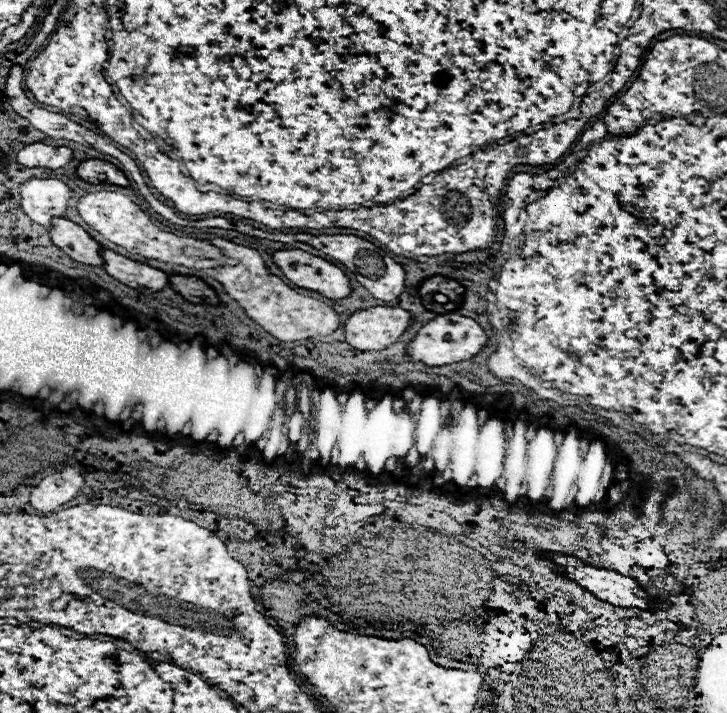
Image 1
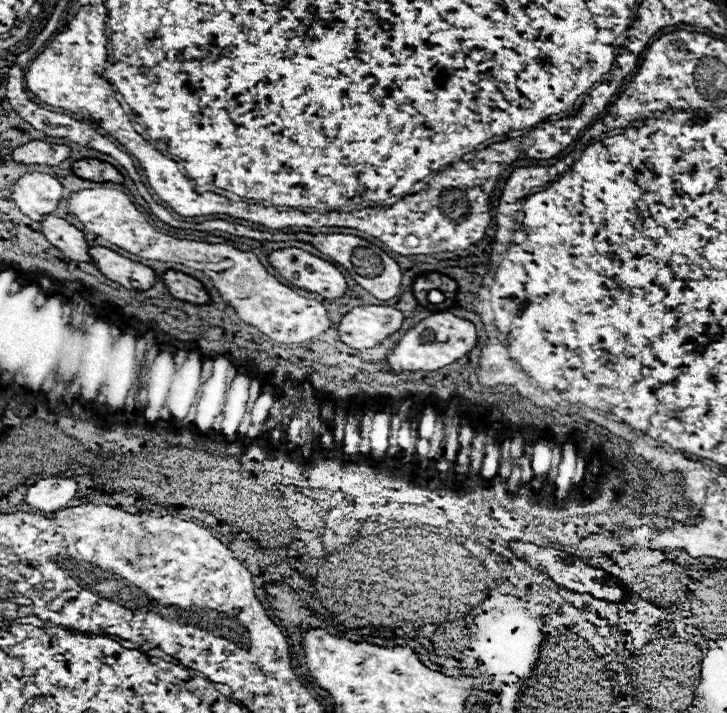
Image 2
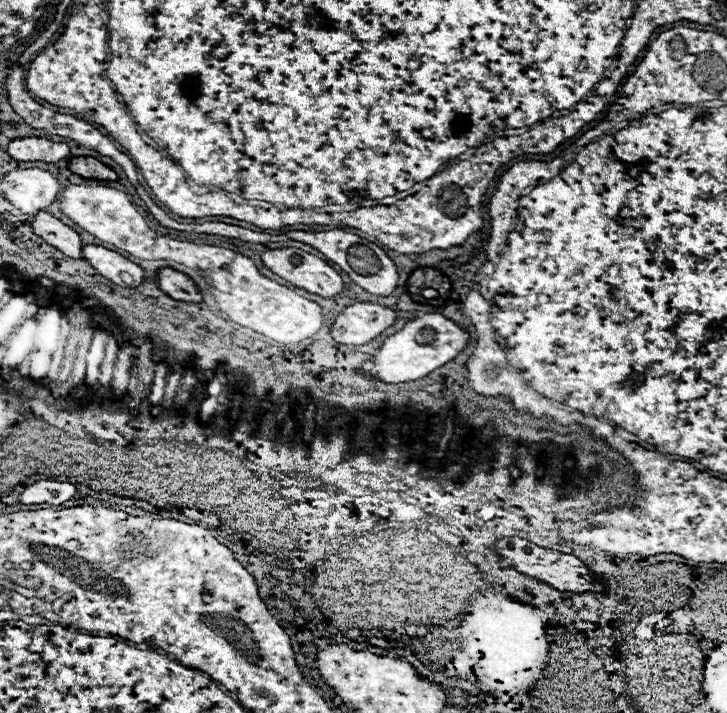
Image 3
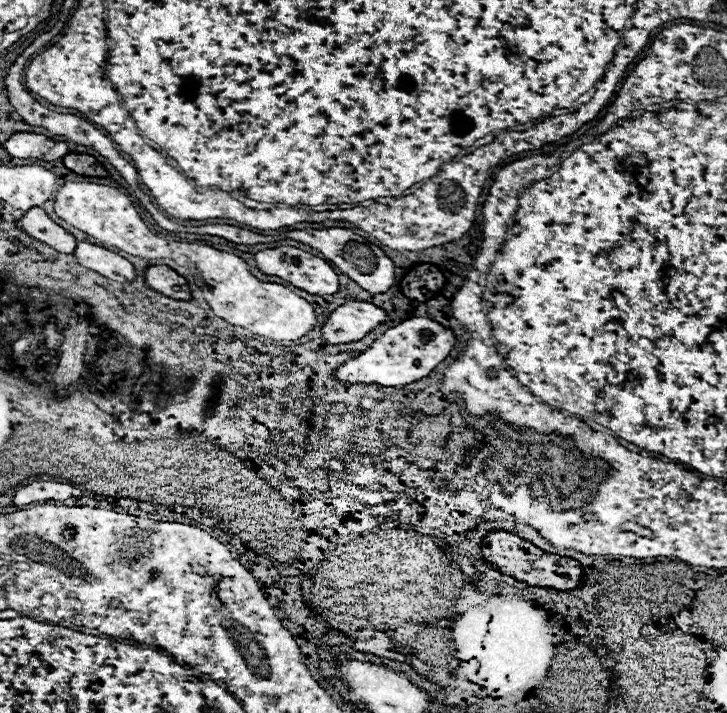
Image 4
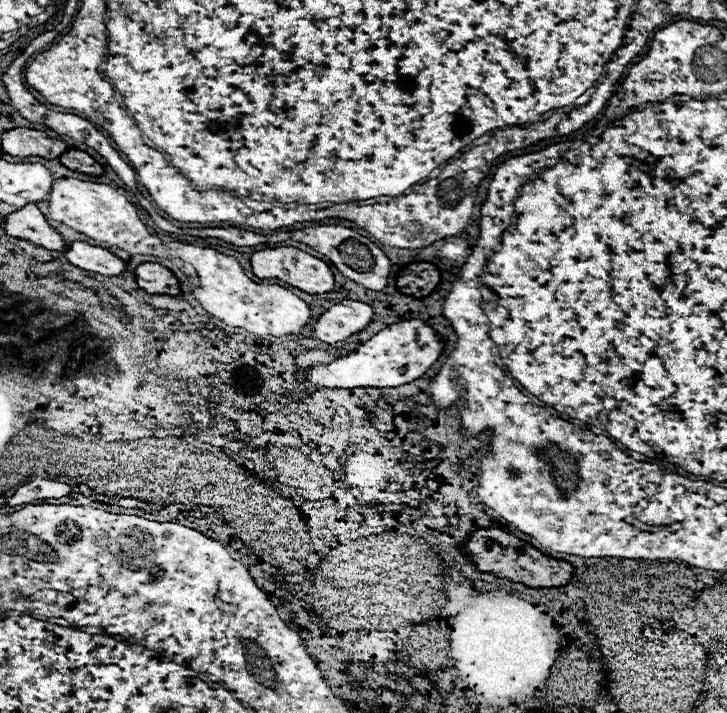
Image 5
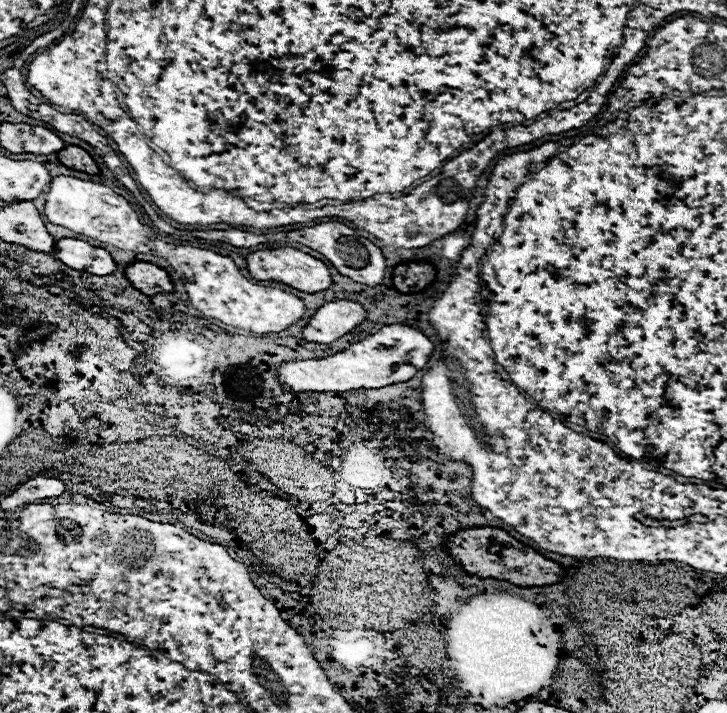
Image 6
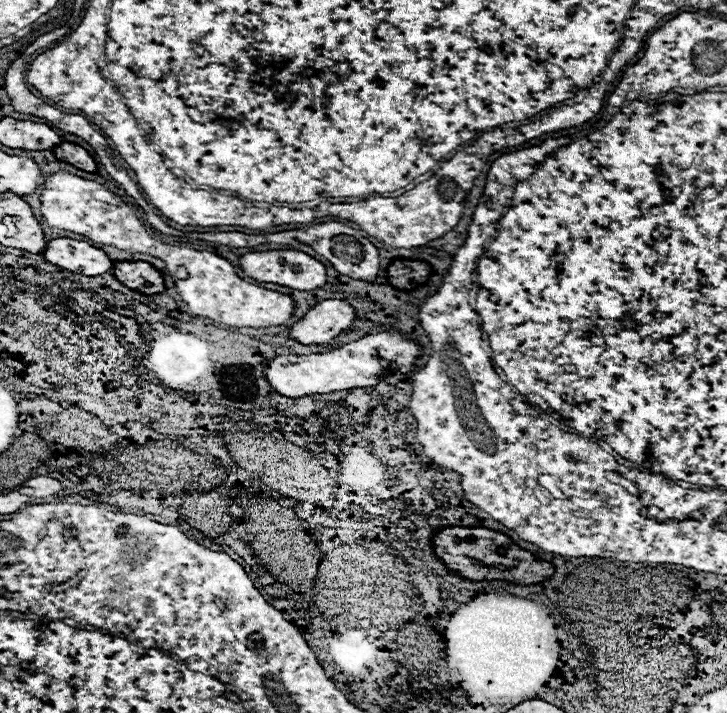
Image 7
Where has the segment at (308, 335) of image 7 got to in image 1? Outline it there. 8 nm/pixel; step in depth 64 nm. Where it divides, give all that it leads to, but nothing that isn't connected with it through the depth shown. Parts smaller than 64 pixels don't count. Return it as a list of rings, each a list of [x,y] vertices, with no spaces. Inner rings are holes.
[[[374,306],[354,312],[346,324],[346,342],[358,350],[384,350],[398,342],[412,322],[412,314],[394,306]]]

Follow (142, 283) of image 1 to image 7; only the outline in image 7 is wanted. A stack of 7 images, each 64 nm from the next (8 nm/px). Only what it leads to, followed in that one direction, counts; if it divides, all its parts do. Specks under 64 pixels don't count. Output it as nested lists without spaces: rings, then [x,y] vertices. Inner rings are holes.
[[[72,238],[50,240],[44,252],[44,258],[60,268],[66,268],[70,272],[78,272],[84,276],[100,276],[112,270],[112,260],[106,256],[104,250]]]

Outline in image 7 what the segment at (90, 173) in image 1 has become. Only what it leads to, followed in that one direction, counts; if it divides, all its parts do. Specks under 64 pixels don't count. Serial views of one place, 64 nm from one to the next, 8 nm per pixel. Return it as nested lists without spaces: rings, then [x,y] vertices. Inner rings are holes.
[[[64,142],[64,144],[56,146],[52,152],[54,152],[54,156],[56,156],[60,162],[68,162],[68,164],[84,170],[84,172],[96,172],[96,170],[98,170],[94,158],[92,158],[82,146],[78,146],[78,144]]]

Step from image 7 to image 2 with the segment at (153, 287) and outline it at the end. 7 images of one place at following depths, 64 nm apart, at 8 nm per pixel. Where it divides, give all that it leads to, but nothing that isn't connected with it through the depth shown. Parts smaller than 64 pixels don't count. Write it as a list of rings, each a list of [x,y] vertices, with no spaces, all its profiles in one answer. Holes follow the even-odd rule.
[[[174,270],[164,272],[162,280],[168,292],[178,300],[184,300],[190,304],[210,304],[210,294],[200,280]]]

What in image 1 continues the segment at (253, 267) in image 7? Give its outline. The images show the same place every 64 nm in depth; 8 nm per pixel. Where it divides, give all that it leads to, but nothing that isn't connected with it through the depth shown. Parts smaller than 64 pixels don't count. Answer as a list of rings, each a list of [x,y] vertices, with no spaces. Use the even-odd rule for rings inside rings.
[[[280,250],[274,254],[274,262],[298,288],[314,290],[330,300],[348,298],[352,292],[344,270],[304,250]]]

